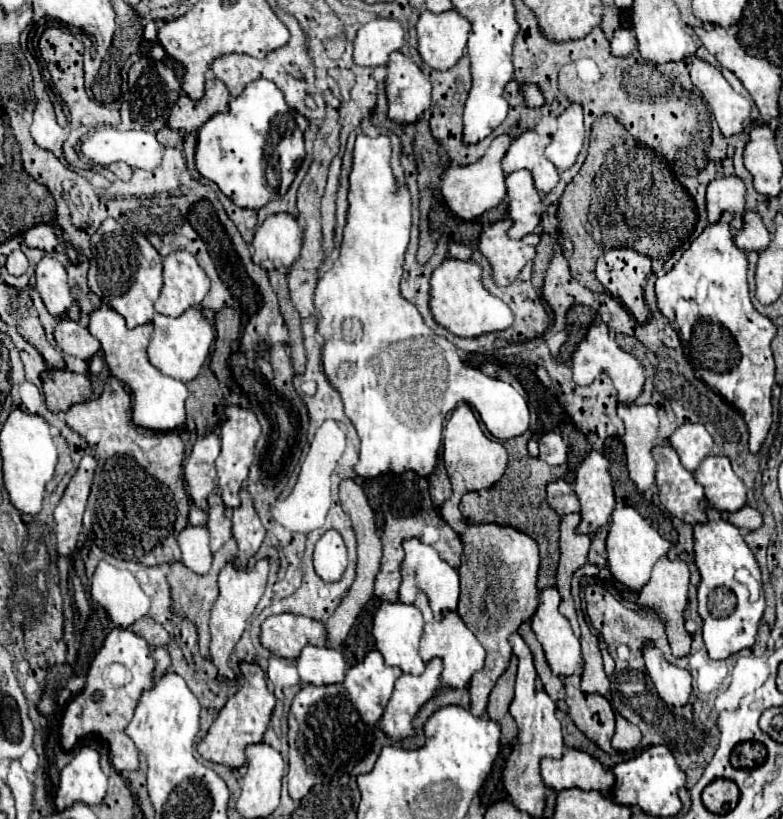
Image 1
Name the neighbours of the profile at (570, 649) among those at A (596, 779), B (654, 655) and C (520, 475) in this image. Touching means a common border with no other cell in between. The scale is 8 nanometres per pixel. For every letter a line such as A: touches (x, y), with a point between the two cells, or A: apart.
A: apart
B: apart
C: touches (547, 587)

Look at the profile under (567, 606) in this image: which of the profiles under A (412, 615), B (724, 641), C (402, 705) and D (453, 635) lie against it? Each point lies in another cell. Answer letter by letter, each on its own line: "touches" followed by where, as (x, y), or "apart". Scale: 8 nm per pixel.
A: apart
B: apart
C: apart
D: apart

